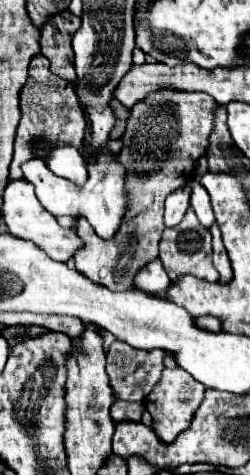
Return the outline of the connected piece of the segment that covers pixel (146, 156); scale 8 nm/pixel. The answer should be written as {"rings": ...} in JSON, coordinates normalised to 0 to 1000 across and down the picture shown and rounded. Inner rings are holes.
{"rings":[[[632,192],[528,225],[488,288],[496,309],[472,322],[472,339],[512,356],[512,448],[448,507],[400,503],[344,461],[312,461],[304,482],[344,512],[296,541],[312,575],[440,613],[536,608],[536,579],[632,541],[632,512],[664,482],[648,461],[664,415],[768,381],[784,339],[824,322],[832,284],[856,259],[856,225],[872,221],[840,200],[744,192]]]}

